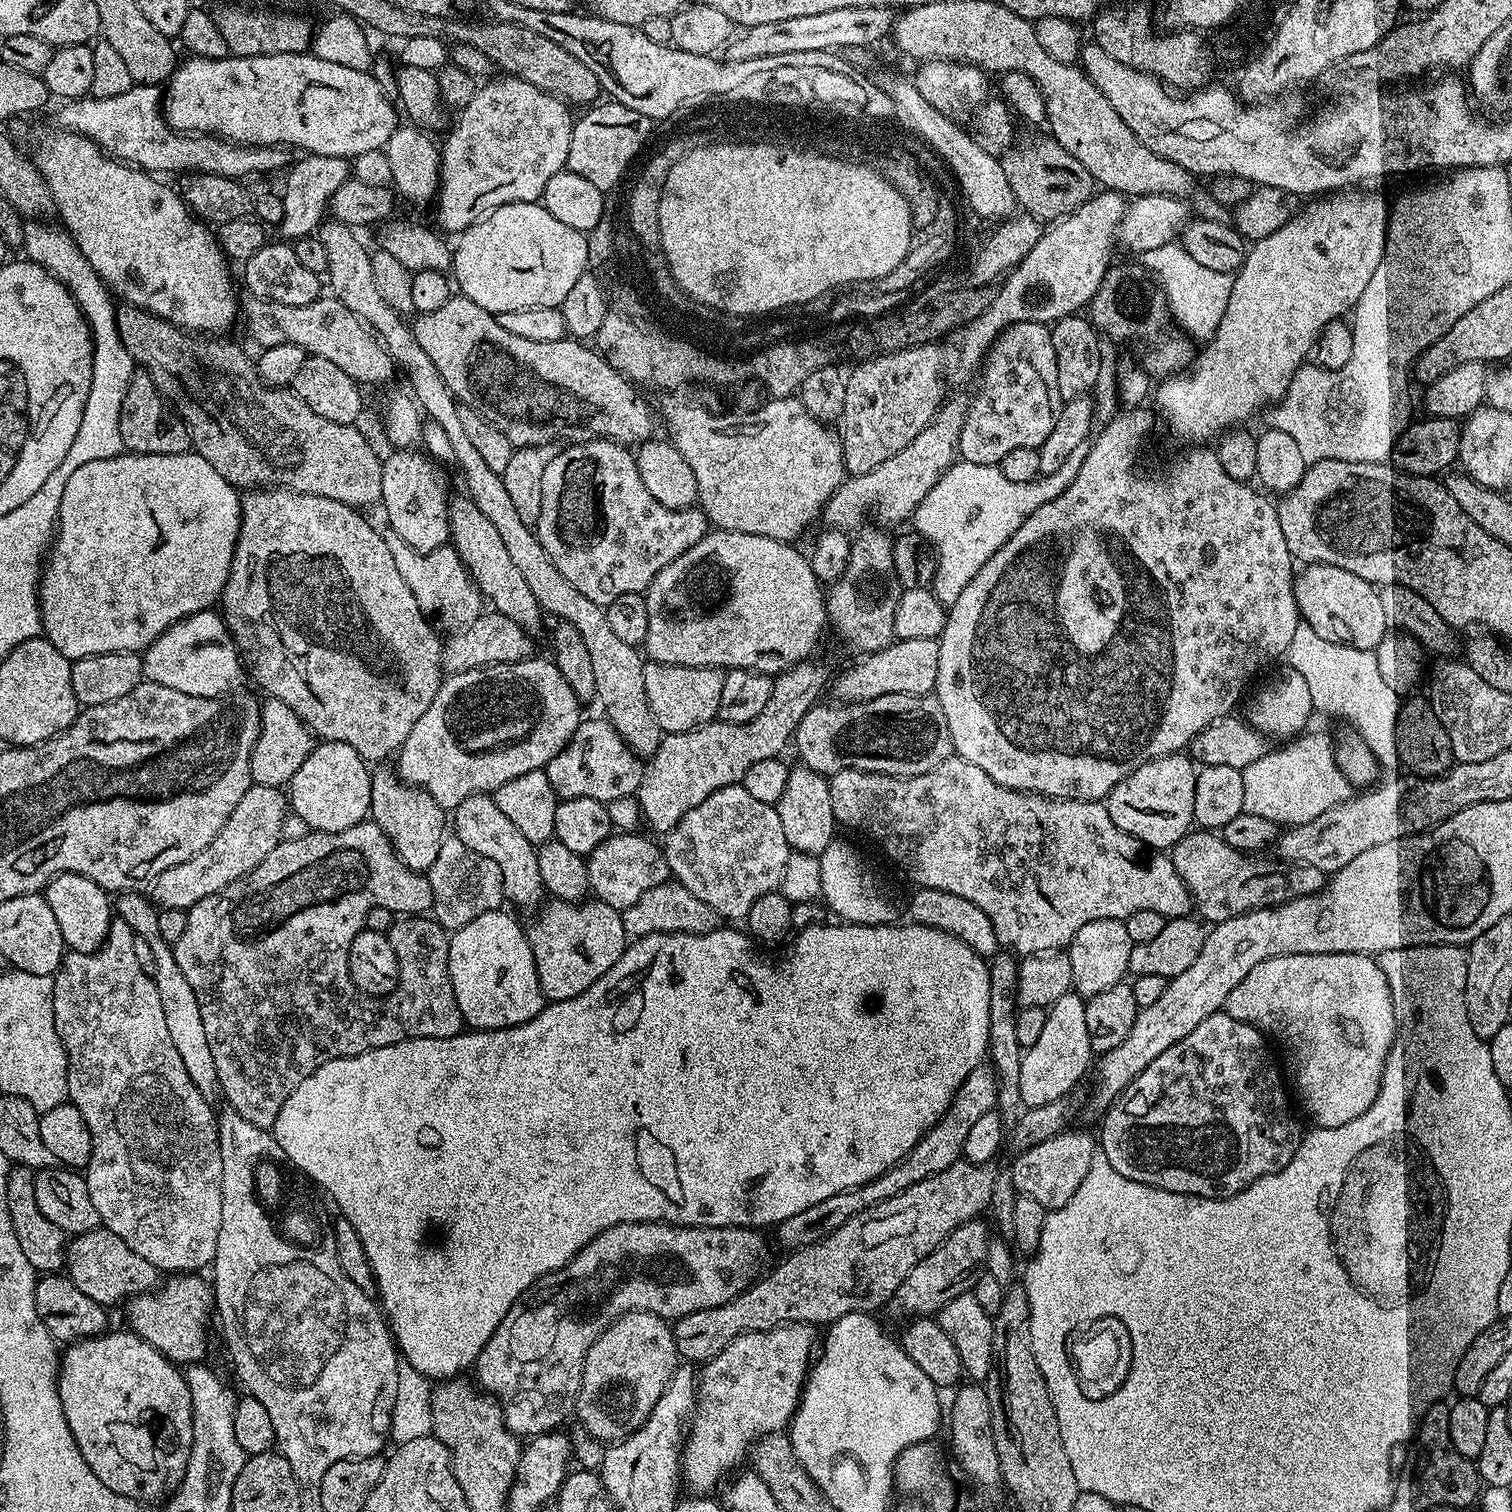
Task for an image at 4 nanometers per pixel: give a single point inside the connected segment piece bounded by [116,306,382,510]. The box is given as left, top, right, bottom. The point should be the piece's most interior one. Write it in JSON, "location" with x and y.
{"location":[255,435]}

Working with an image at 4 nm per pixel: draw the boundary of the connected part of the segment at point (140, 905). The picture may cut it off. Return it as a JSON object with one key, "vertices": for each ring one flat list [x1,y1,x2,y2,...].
{"vertices":[[124,890,115,897,114,912,119,919,125,920,137,937,146,939,154,954,156,970,153,979,156,989,162,998,162,1011,166,1017,166,1030,170,1030,170,1042,178,1049,178,1055,186,1066,186,1074,190,1074,190,1082,198,1086,204,1097,212,1098,220,1092,218,1070,214,1066,214,1054,210,1054,210,1042,206,1042,206,1030,202,1027,202,1013,198,1010,198,998,194,998,194,990,190,982,186,982,186,974,178,968,178,962,172,953,173,945,162,938,162,929,158,926,160,912,157,905,147,895,133,890]]}

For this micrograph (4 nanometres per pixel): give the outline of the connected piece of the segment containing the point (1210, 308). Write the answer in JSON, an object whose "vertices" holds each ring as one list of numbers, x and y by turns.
{"vertices":[[1180,242,1158,246,1150,253,1150,260,1151,271,1158,277,1164,295,1168,297,1168,307,1175,323,1197,341,1207,341,1226,314,1226,302,1230,302,1233,277,1227,272,1210,270,1209,267,1202,266,1202,262,1194,262,1192,255]]}

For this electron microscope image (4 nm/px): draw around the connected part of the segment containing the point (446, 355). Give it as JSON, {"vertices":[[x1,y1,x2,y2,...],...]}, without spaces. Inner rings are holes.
{"vertices":[[459,294,452,295,446,306,415,318,411,332,433,359,442,382,463,407,476,409,506,434,513,449,555,445,556,440,583,442,593,438,611,438,620,446,636,446,653,435,652,412,635,392,632,380,613,369,595,347,587,348,584,345,587,343,579,339,530,342,530,338,518,338,505,330,493,313,482,310,478,302,470,302,470,298]]}

